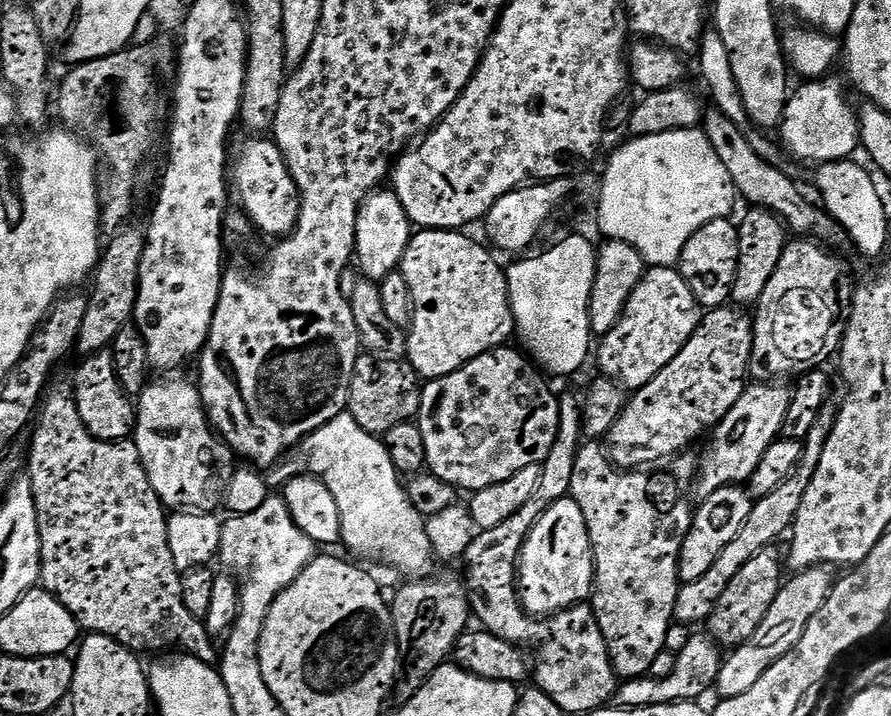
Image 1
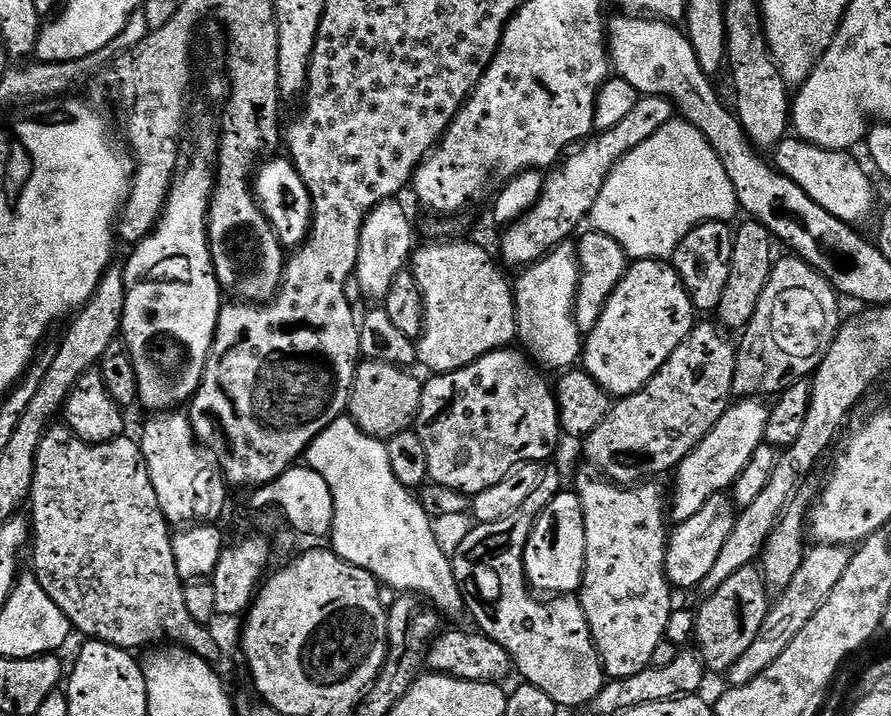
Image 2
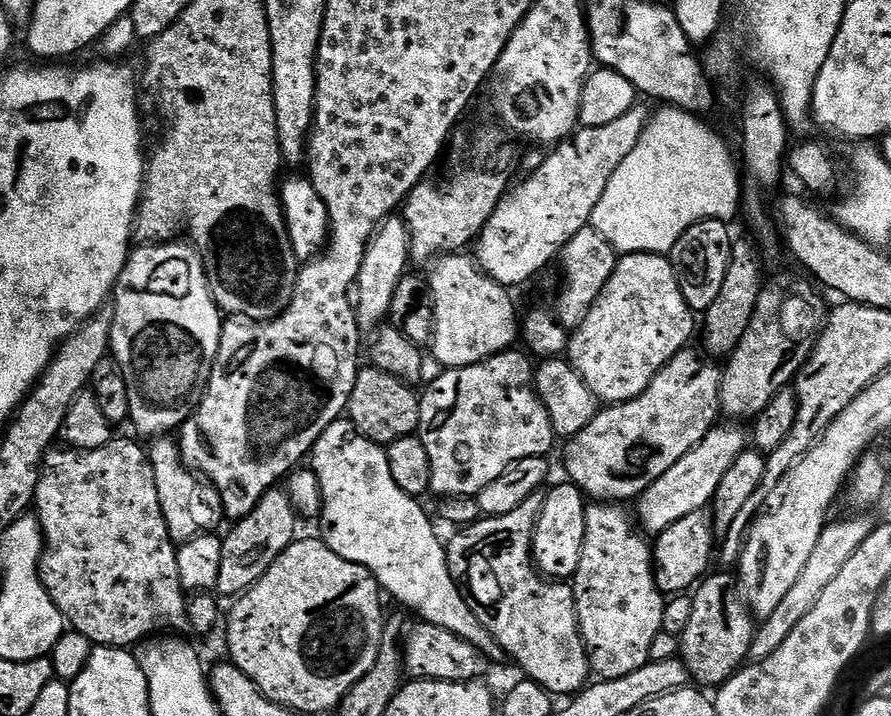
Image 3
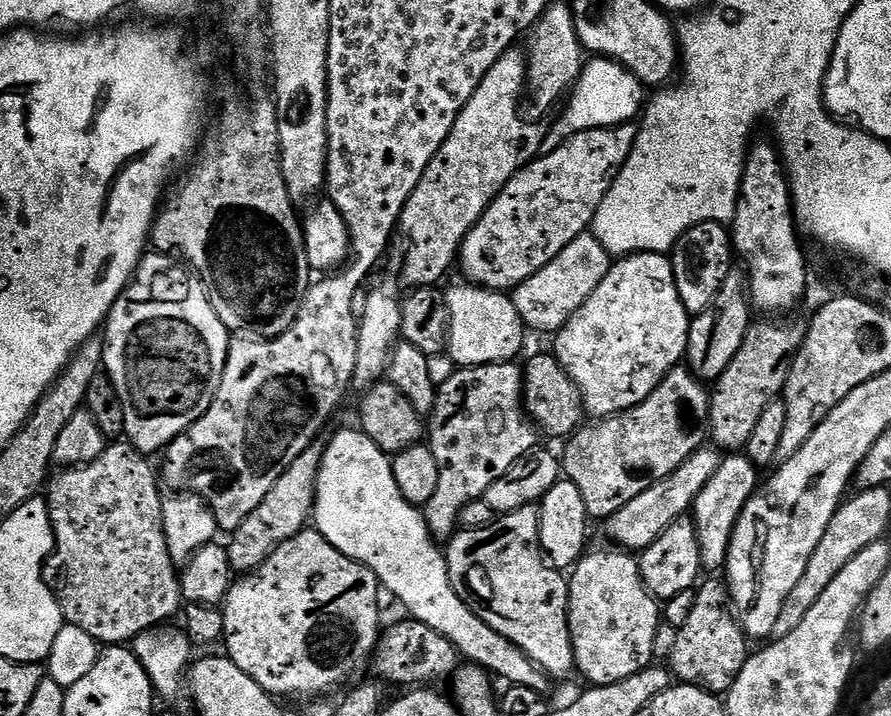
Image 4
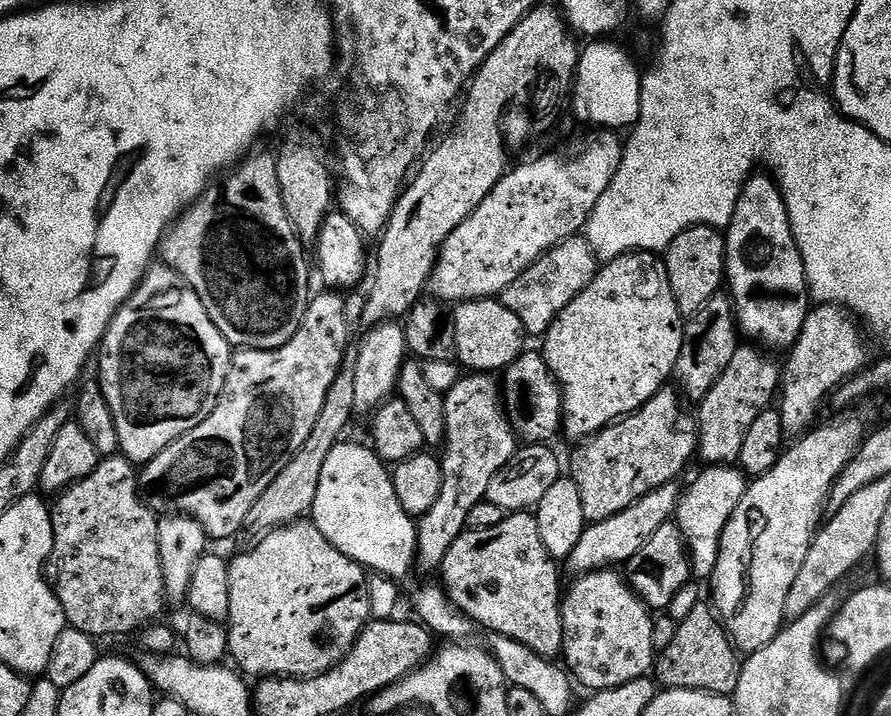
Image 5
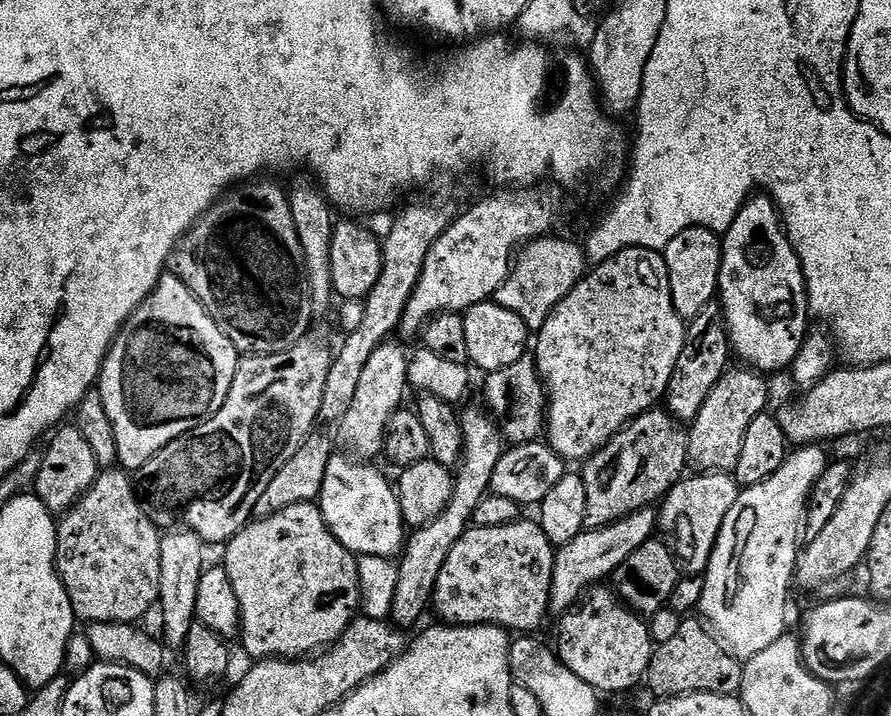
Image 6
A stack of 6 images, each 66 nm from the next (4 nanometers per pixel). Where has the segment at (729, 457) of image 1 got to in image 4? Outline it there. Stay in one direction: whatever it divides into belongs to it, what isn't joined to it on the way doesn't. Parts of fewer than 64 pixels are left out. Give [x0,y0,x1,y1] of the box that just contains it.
[606,447,721,554]

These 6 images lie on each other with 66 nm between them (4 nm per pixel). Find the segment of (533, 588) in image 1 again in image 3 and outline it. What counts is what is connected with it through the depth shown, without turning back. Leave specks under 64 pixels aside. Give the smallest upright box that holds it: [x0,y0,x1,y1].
[532,482,586,582]

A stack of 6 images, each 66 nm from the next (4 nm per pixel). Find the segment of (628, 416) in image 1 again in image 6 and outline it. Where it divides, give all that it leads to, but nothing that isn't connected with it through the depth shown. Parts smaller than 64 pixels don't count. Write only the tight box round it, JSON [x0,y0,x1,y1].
[583,410,688,529]

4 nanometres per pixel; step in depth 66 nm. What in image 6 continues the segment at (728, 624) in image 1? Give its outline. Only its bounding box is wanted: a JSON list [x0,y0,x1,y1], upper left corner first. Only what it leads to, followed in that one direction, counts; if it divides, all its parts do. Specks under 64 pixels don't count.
[646,618,743,698]

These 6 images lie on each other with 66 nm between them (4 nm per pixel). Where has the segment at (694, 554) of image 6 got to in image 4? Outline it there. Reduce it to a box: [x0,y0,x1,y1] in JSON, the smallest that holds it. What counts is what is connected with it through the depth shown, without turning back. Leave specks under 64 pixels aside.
[694,454,758,574]

